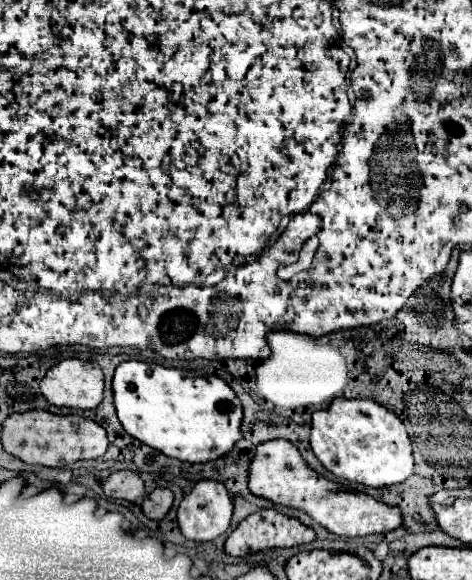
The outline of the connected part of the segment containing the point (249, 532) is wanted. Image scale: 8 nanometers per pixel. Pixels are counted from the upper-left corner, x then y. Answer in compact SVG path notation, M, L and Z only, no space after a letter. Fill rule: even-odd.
M258 510L258 512L250 514L246 520L242 520L240 526L228 536L228 540L224 544L224 552L234 558L244 558L254 552L262 552L262 550L270 550L270 548L292 548L292 546L308 544L312 540L314 540L314 530L306 528L298 520L288 518L276 510Z

